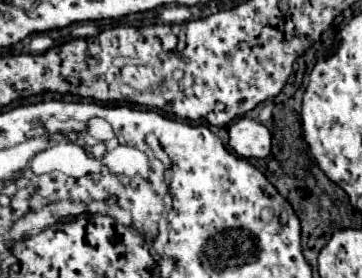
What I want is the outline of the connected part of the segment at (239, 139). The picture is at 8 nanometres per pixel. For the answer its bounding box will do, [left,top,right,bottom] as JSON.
[228,119,270,159]

